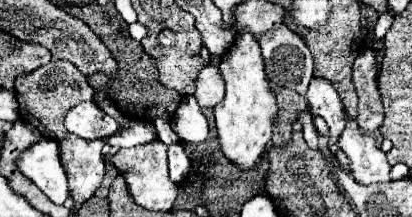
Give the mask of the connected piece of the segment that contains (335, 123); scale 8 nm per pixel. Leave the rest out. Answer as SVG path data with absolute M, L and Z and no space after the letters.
M313 76L307 90L307 100L311 106L311 112L317 116L323 116L331 134L329 134L329 146L335 146L337 136L345 128L345 110L341 104L341 98L333 84L325 78Z

